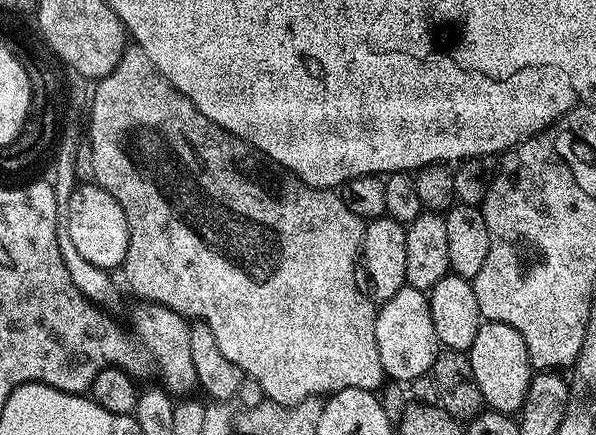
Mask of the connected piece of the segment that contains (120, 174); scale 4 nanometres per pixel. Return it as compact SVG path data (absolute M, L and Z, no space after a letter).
M135 46L125 47L122 58L118 62L118 66L114 66L114 70L110 70L110 74L106 74L101 80L95 81L92 92L92 109L86 112L86 144L92 147L92 176L91 179L99 184L102 190L106 190L106 194L110 194L110 198L114 198L114 202L118 202L118 206L122 206L122 214L126 214L126 226L128 227L128 245L126 246L126 258L122 265L122 273L124 272L124 280L132 287L132 292L144 302L161 304L170 310L174 310L178 315L185 318L199 318L203 323L208 325L208 329L214 334L214 339L218 341L218 350L222 350L222 354L226 354L226 358L230 358L230 362L234 362L234 366L238 366L244 371L245 377L249 381L252 380L265 393L267 399L272 400L275 404L285 404L286 406L294 406L298 402L307 400L312 397L324 398L333 392L341 392L347 388L357 388L358 390L366 390L367 392L379 389L379 384L386 380L384 367L382 366L382 358L378 355L378 338L374 338L374 326L376 325L377 305L366 294L362 294L362 290L356 281L356 259L360 257L360 243L364 237L365 221L358 218L358 214L354 214L354 210L350 210L350 206L346 206L346 202L342 202L339 191L331 188L315 188L306 182L302 182L297 176L286 171L278 164L273 164L267 156L258 155L255 147L247 144L244 140L240 140L234 134L230 134L222 126L218 126L210 118L206 118L206 114L202 114L202 110L198 110L198 106L194 106L194 102L190 102L190 98L186 98L178 91L177 88L168 81L154 66L154 62L150 62L150 58L146 58L143 50Z

